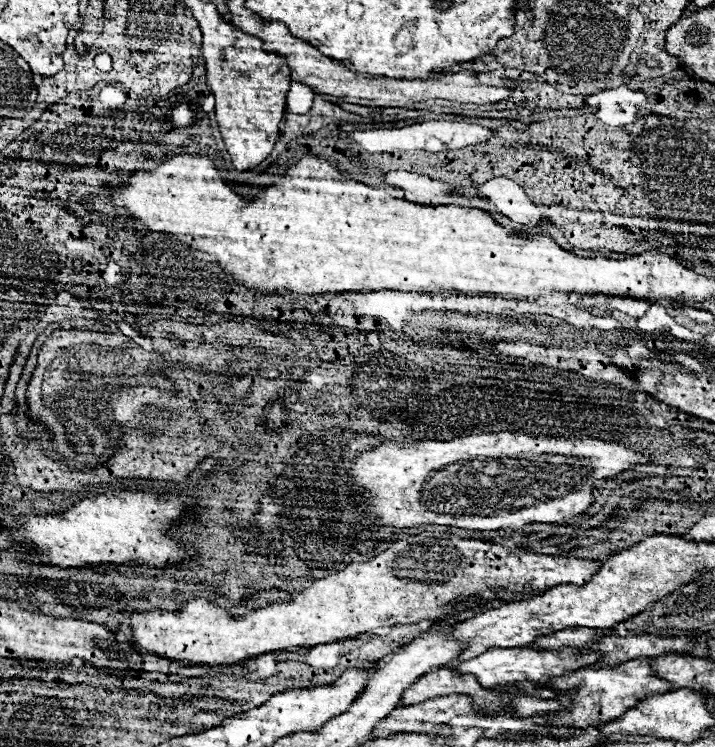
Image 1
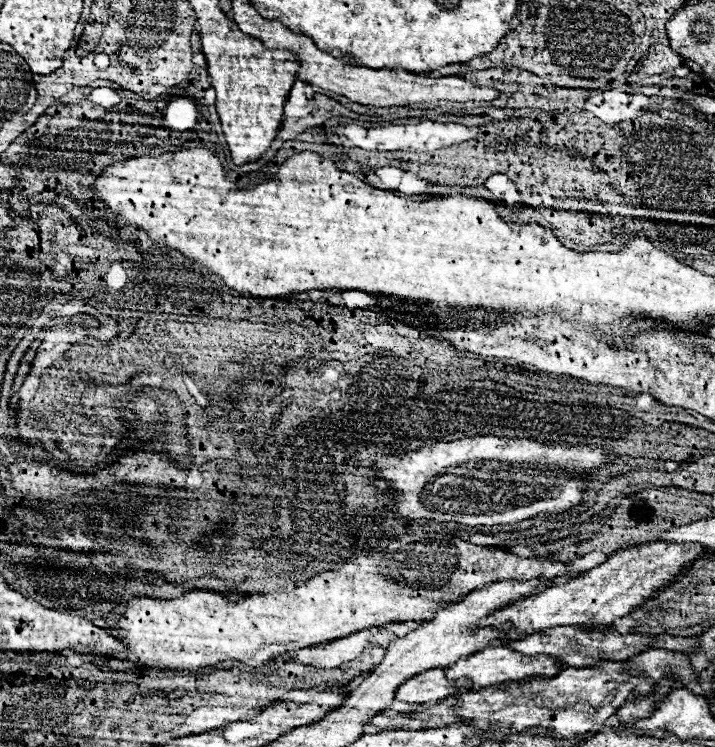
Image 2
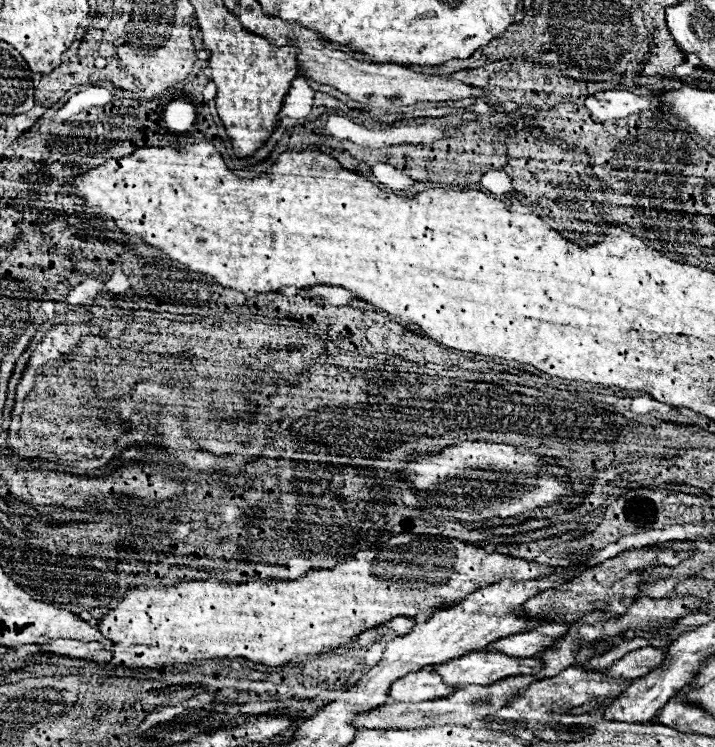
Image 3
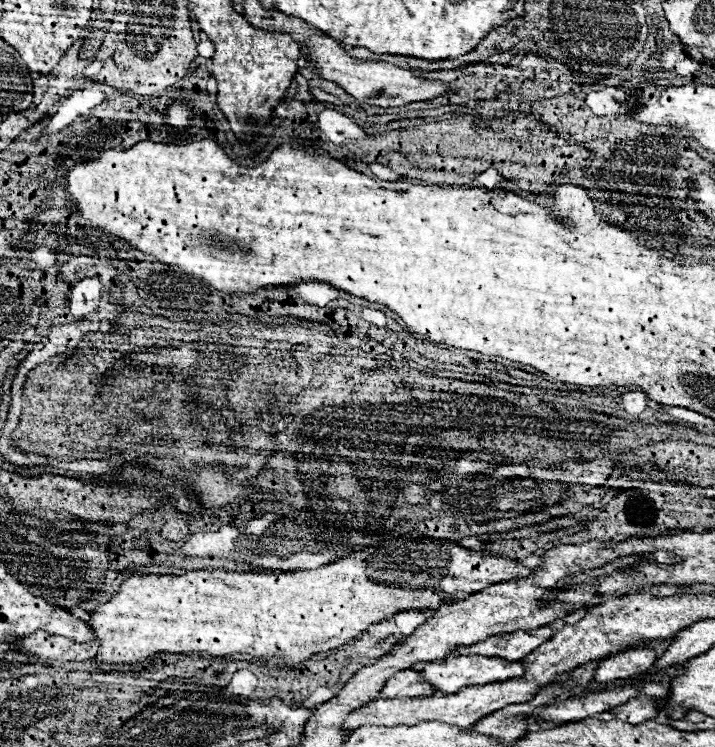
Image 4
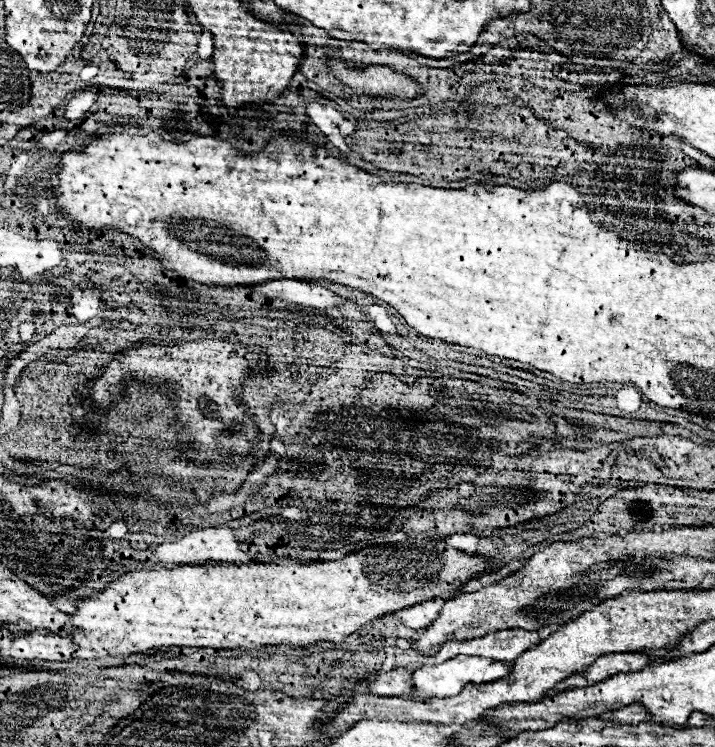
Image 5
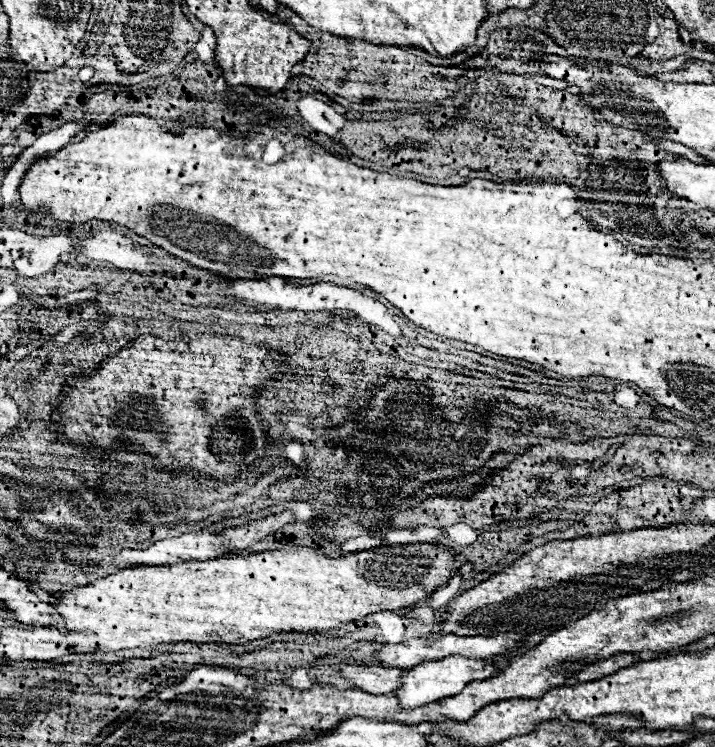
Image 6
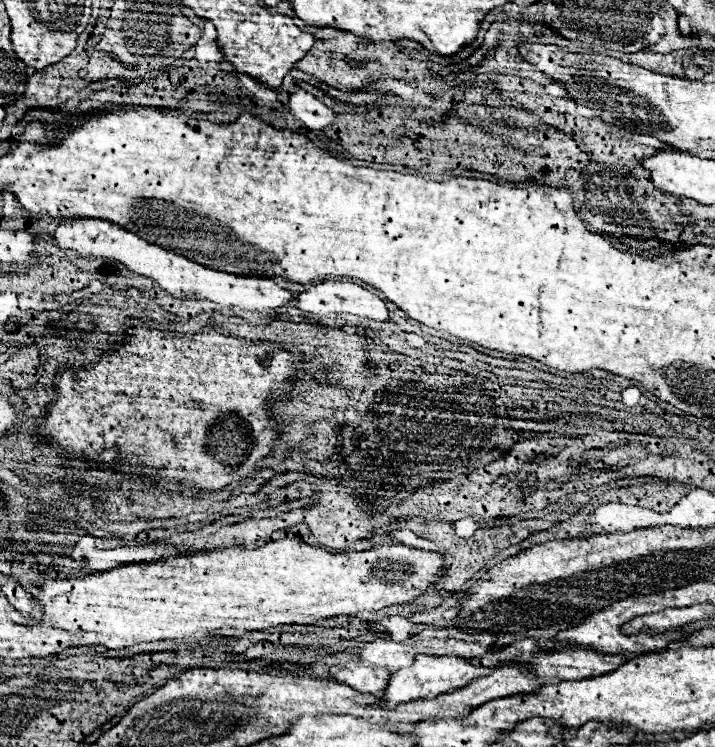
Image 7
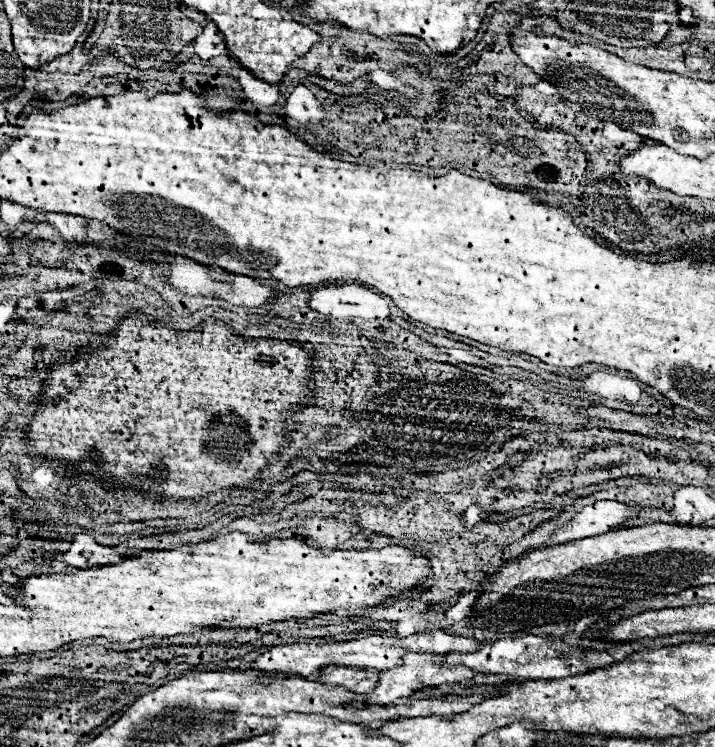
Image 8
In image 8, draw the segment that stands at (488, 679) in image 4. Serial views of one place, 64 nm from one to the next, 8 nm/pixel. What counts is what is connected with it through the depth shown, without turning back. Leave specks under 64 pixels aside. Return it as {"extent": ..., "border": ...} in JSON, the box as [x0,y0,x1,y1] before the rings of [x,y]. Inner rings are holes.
{"extent":[366,654,478,706],"border":[[[406,654],[402,666],[396,666],[380,674],[380,680],[374,692],[368,696],[366,706],[374,706],[374,704],[388,706],[388,704],[394,704],[398,698],[410,698],[418,690],[432,688],[432,686],[446,686],[446,684],[462,684],[462,682],[468,682],[476,674],[478,674],[476,670],[466,668],[462,664],[456,664],[456,666],[444,664],[444,658],[440,654]]]}

